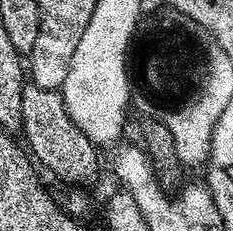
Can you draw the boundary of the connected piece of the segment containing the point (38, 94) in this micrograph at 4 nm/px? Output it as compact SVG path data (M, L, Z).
M27 83L22 94L24 95L24 111L21 132L26 133L26 141L30 144L29 152L33 160L43 170L46 168L52 176L59 177L62 181L71 181L74 184L71 186L82 187L85 181L92 180L98 173L99 146L90 141L88 135L80 131L80 127L76 127L61 92L57 89L45 89L39 85Z

